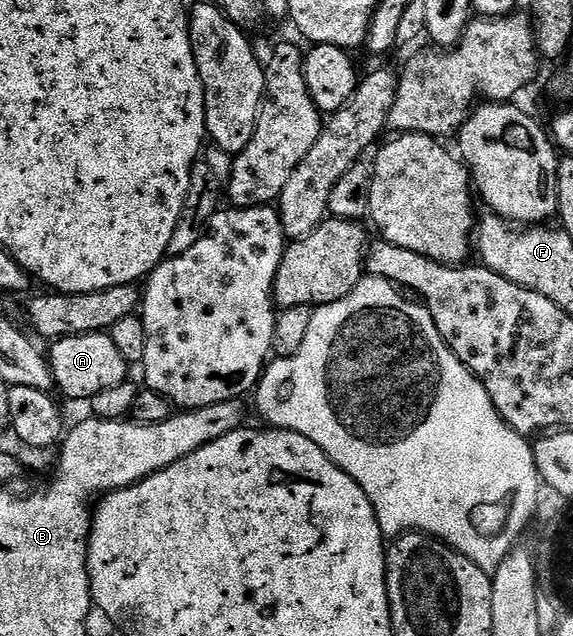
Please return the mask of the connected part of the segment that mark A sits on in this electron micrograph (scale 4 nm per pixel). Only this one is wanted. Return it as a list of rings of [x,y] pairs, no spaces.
[[[110,334],[74,335],[56,339],[50,344],[49,362],[55,378],[56,388],[64,391],[71,399],[90,401],[104,389],[113,389],[113,385],[128,382],[129,365],[121,355],[117,345],[113,345]]]

